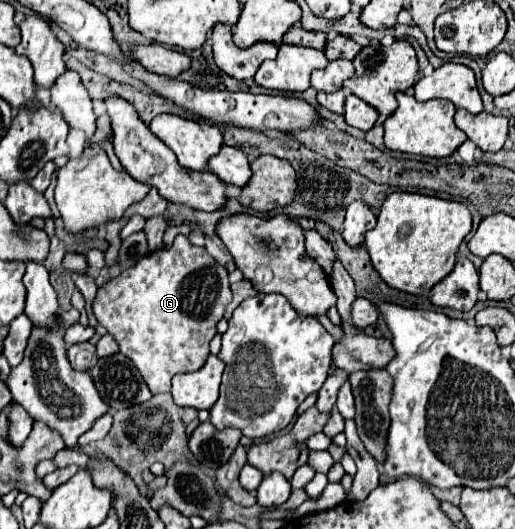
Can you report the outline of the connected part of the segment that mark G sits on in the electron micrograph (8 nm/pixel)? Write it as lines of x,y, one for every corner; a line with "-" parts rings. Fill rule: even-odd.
177,236
171,250
157,250
123,270
97,290
93,314
115,338
119,352
127,356
153,394
169,392
171,378
179,372
197,372
209,356
209,342
217,334
217,322
231,302
227,270
205,248

